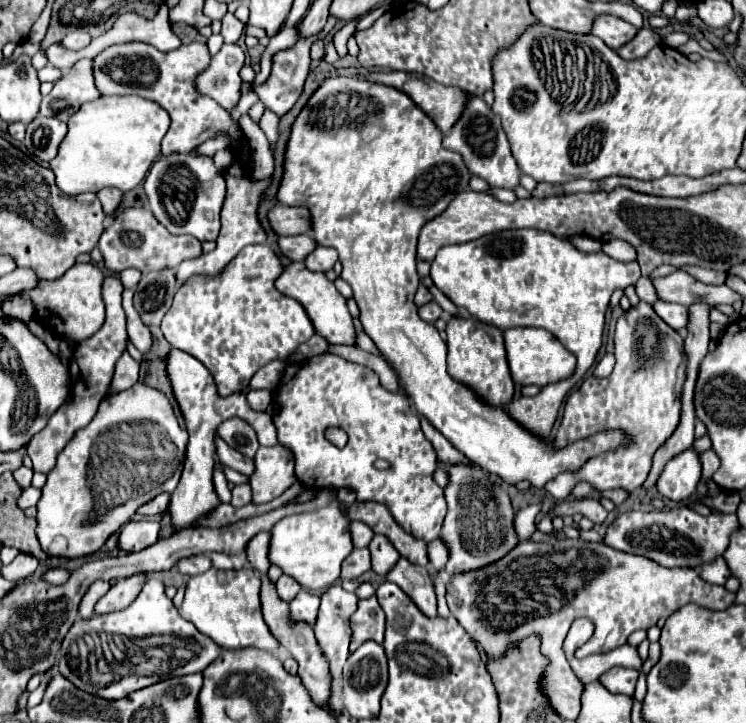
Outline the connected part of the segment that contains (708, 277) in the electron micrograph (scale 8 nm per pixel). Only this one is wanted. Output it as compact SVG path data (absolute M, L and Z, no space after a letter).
M683 267L689 275L693 275L695 279L699 279L701 283L709 283L709 285L723 285L727 275L719 273L719 271L711 271L711 269L701 269L701 267Z

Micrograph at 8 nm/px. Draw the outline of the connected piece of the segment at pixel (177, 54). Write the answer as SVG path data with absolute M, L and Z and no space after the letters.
M121 43L103 49L93 59L93 77L101 95L139 95L159 103L171 115L171 127L161 143L161 153L193 151L217 131L237 135L237 125L219 103L207 95L197 95L197 75L209 67L209 51L205 43L181 45L175 51L161 53L147 43Z

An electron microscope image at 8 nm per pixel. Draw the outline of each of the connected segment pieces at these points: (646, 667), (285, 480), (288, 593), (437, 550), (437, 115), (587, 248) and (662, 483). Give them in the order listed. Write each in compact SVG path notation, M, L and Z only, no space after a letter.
M651 643L651 647L649 647L649 659L643 663L643 671L649 673L651 667L653 667L659 659L661 659L661 645L659 645L659 643Z
M281 445L259 447L257 455L253 457L253 463L255 471L251 475L249 485L253 489L255 503L273 501L297 481L293 473L293 455Z
M281 575L281 579L275 583L275 587L277 587L277 595L281 595L281 599L285 599L287 603L299 593L299 589L301 589L301 585L295 581L295 579L291 579L291 577L287 577L287 575Z
M439 537L431 543L427 543L427 555L433 565L431 577L435 577L435 573L439 573L445 567L445 563L449 561L449 547L445 547L445 543L441 543L441 537Z
M387 71L387 73L367 73L359 77L369 79L373 83L391 85L409 95L433 119L433 123L439 127L441 133L447 133L453 127L467 101L465 91L435 83L433 79L425 79L423 75L403 73L401 79L401 71Z
M571 235L569 237L569 243L573 247L577 247L579 251L585 251L585 253L597 253L601 249L601 243L595 241L595 239L589 239L589 237L579 237L579 235Z
M687 449L665 465L657 481L657 489L665 499L671 499L673 503L685 503L695 495L699 477L701 477L701 463L697 451Z

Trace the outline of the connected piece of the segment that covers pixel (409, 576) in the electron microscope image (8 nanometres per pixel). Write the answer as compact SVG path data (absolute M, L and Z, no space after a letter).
M399 559L393 571L387 573L387 579L399 585L409 595L409 599L413 599L419 611L423 611L425 617L437 615L437 597L435 597L433 581L425 567L417 567L407 559Z

